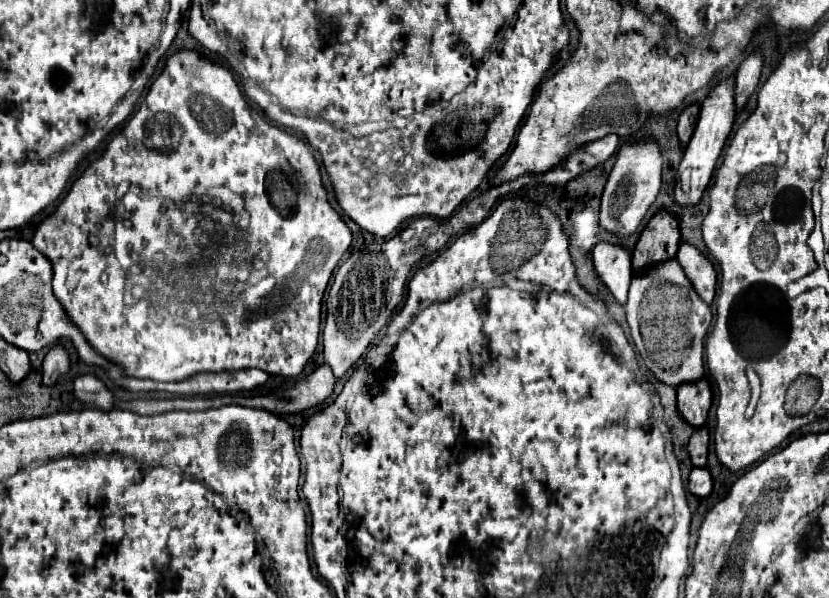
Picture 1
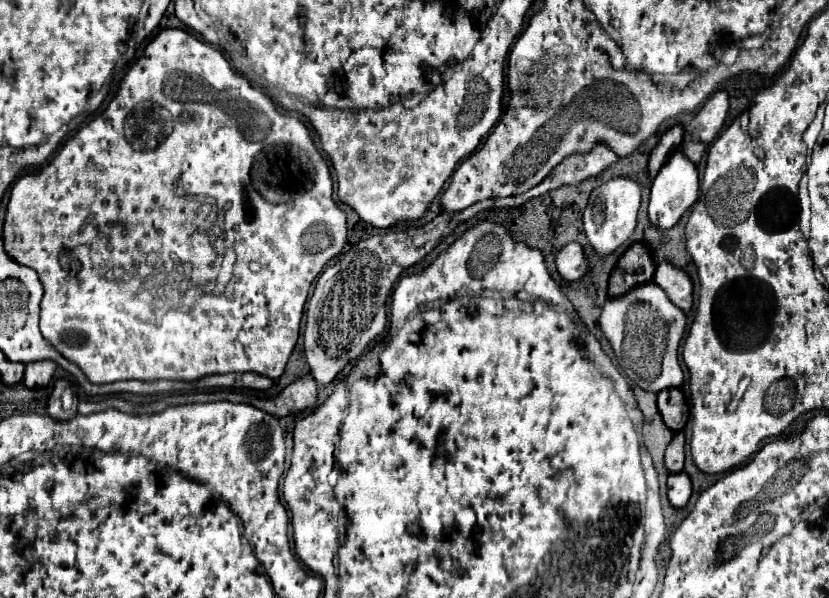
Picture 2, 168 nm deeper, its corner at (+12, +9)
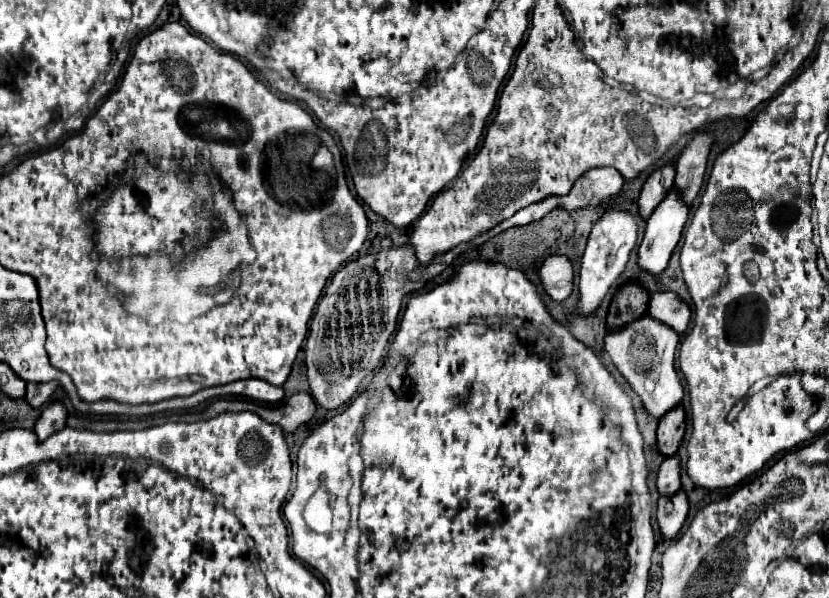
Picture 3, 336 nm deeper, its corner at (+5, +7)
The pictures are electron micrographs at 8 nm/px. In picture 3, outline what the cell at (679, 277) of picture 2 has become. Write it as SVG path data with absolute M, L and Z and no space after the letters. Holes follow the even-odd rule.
M657 292L651 298L647 312L651 318L671 326L671 330L675 330L677 334L683 334L687 330L691 318L689 306L683 304L679 296L673 292Z

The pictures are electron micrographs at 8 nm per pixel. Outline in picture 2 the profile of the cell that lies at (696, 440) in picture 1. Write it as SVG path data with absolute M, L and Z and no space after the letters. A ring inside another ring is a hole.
M676 432L674 440L670 442L668 450L666 450L666 468L670 472L682 472L684 468L684 446L686 446L686 436L684 432Z

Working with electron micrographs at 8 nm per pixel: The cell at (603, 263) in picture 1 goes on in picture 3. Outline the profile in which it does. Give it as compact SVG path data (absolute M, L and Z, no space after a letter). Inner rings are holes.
M565 256L545 258L537 270L537 276L545 294L555 302L563 302L573 290L573 266Z

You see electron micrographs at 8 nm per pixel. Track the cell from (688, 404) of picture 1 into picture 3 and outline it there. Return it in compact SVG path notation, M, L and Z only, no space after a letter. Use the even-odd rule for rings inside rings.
M673 408L667 416L659 420L657 426L657 450L663 456L673 456L685 434L685 412L683 408Z

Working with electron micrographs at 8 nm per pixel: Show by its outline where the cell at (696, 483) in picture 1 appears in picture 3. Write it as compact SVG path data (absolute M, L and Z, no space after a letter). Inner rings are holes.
M679 490L675 496L661 496L657 502L657 524L659 524L659 532L663 540L671 540L677 536L677 532L681 530L685 518L687 518L687 496L683 490ZM671 502L673 504L673 512L667 516L665 514L665 504Z

